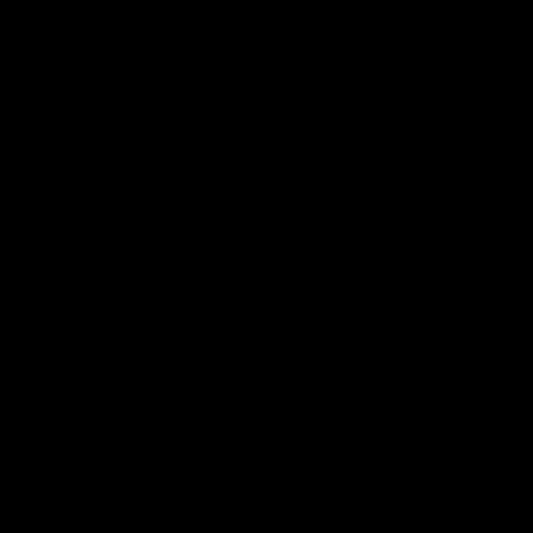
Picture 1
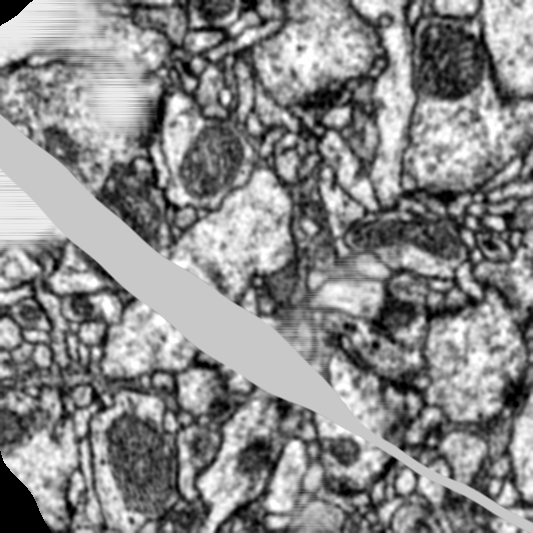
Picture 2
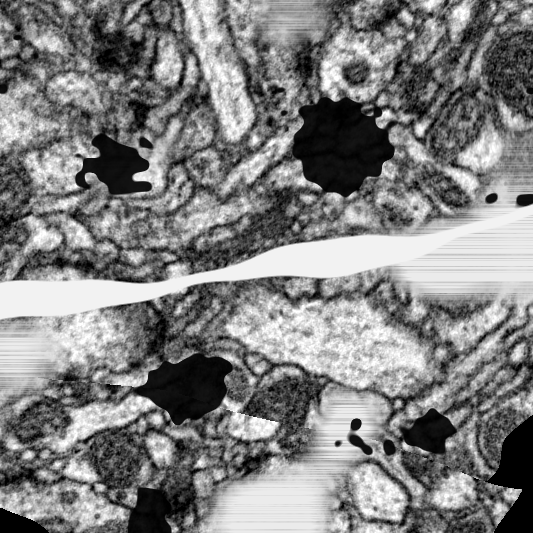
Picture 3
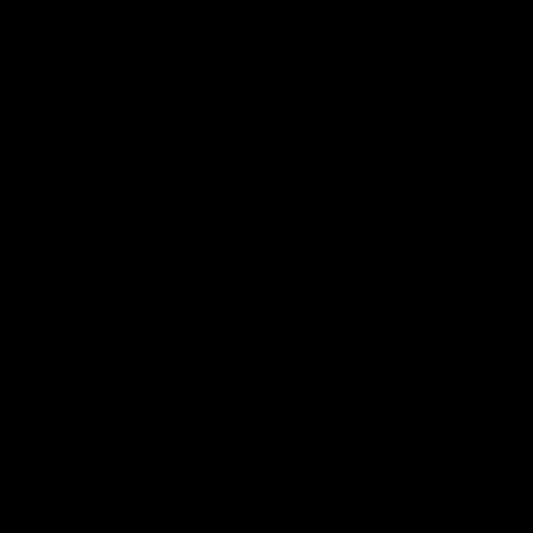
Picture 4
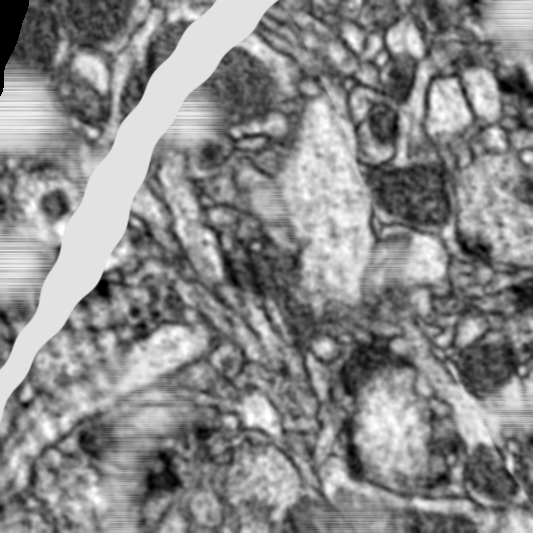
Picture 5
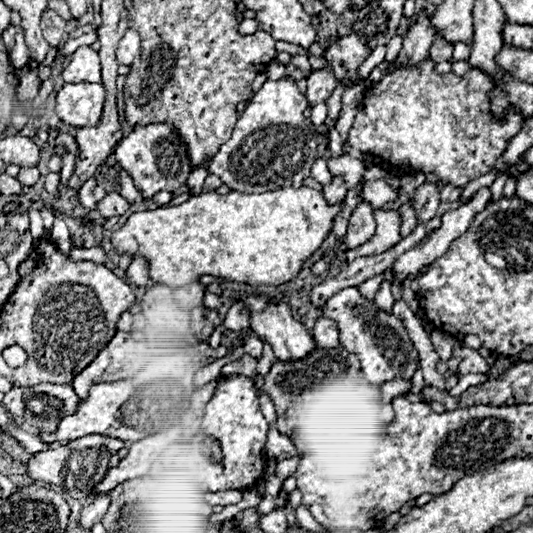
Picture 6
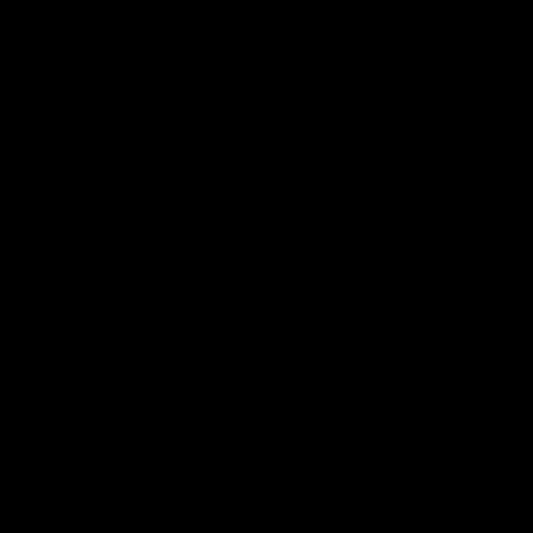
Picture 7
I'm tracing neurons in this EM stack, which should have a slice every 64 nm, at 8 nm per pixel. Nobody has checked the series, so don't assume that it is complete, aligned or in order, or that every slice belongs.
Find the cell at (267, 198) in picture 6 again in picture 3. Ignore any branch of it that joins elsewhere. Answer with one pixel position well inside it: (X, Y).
(350, 341)

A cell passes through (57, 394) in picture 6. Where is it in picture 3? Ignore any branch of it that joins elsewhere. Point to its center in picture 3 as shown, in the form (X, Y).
(449, 190)

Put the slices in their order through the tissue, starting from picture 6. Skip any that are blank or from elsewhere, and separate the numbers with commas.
6, 2, 5, 3

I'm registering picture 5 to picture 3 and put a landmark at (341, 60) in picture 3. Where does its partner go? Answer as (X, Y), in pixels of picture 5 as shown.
(46, 226)

